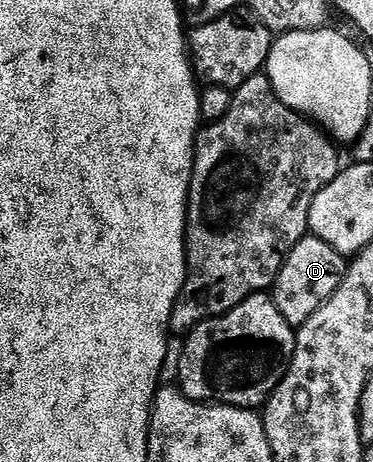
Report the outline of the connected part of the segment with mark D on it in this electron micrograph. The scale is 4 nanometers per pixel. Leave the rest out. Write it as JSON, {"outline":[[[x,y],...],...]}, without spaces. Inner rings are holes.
{"outline":[[[308,234],[288,254],[284,266],[280,266],[280,274],[276,278],[272,289],[274,304],[284,314],[287,324],[301,326],[336,294],[340,282],[344,278],[348,267],[347,257],[339,254],[328,242],[324,242],[319,236]]]}

